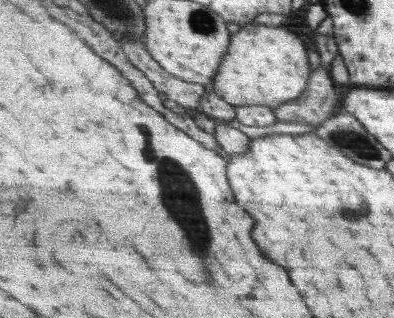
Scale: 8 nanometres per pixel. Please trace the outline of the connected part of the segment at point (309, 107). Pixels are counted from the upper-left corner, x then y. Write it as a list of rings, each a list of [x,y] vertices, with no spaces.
[[[331,66],[314,69],[308,88],[302,96],[274,108],[278,120],[296,120],[318,128],[337,114],[342,105],[343,94],[337,92],[330,69]]]

